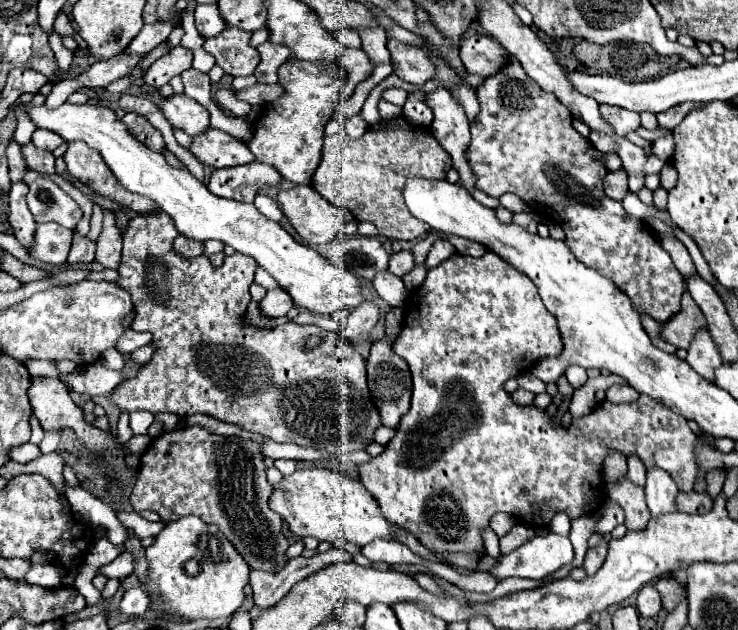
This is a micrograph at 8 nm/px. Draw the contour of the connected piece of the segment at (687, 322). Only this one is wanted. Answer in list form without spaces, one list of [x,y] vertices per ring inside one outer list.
[[[684,290],[682,296],[682,310],[678,314],[674,314],[668,322],[662,324],[660,336],[674,344],[676,348],[688,348],[692,336],[696,334],[696,328],[704,328],[706,320],[704,314],[700,312],[698,304],[692,300],[690,292]]]

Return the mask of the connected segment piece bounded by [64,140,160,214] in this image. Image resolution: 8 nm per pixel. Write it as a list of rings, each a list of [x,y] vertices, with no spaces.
[[[82,140],[68,142],[68,150],[64,154],[64,160],[66,160],[68,172],[74,178],[90,184],[90,188],[96,194],[110,196],[116,202],[120,202],[124,208],[140,212],[140,214],[160,212],[160,208],[156,208],[156,204],[152,204],[152,200],[136,196],[136,194],[128,192],[126,188],[122,188],[120,184],[116,184],[116,178],[112,176],[112,172],[108,172],[108,166],[98,156],[98,152],[88,148]]]

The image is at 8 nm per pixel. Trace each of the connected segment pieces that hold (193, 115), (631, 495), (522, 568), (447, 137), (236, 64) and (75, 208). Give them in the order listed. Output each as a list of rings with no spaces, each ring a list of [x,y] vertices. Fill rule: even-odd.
[[[174,94],[170,98],[162,98],[162,104],[158,108],[172,126],[184,130],[190,136],[204,134],[204,130],[210,126],[208,110],[186,94]]]
[[[622,476],[620,480],[616,480],[610,486],[608,498],[614,500],[618,506],[622,506],[622,510],[626,512],[624,524],[626,524],[628,530],[646,528],[646,524],[650,520],[650,512],[648,512],[648,506],[646,506],[646,494],[644,494],[642,486],[634,484],[626,476]]]
[[[555,533],[534,536],[514,552],[504,556],[490,572],[498,580],[508,576],[542,580],[548,574],[562,568],[564,564],[572,562],[572,558],[574,558],[574,550],[568,536]]]
[[[436,88],[434,92],[426,94],[424,102],[434,112],[434,124],[430,128],[434,138],[452,156],[452,164],[460,174],[460,184],[466,190],[472,190],[474,176],[472,170],[468,168],[468,162],[464,160],[464,148],[468,148],[470,132],[468,132],[468,118],[462,106],[452,98],[452,94],[446,88]]]
[[[226,28],[218,36],[204,42],[204,50],[216,58],[216,64],[230,76],[248,76],[254,72],[260,56],[248,44],[250,32]]]
[[[38,178],[28,186],[30,192],[26,202],[36,222],[58,222],[64,228],[76,228],[78,220],[82,218],[82,210],[64,190],[60,190],[48,178]]]

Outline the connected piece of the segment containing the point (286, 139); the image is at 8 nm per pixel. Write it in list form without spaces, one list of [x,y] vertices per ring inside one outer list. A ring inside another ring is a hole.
[[[286,60],[286,64],[278,70],[278,82],[284,86],[284,96],[264,106],[262,114],[254,122],[254,138],[248,142],[248,148],[256,156],[256,162],[276,168],[294,184],[310,184],[322,156],[322,128],[334,116],[340,104],[344,78],[344,70],[320,72],[316,64]]]

